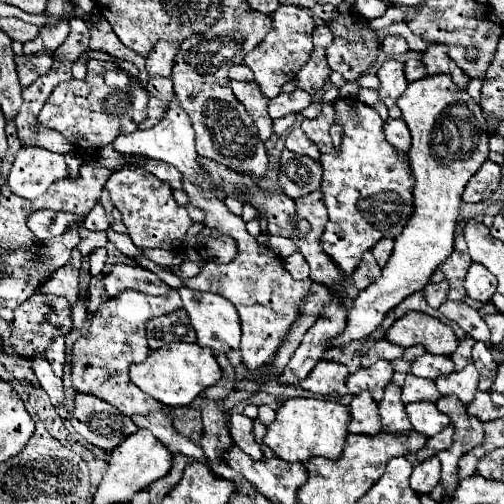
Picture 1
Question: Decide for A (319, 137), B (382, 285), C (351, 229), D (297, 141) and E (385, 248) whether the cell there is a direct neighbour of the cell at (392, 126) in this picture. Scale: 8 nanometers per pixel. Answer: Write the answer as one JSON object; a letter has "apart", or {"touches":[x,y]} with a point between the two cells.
{"A":"apart","B":{"touches":[409,131]},"C":{"touches":[390,141]},"D":"apart","E":"apart"}

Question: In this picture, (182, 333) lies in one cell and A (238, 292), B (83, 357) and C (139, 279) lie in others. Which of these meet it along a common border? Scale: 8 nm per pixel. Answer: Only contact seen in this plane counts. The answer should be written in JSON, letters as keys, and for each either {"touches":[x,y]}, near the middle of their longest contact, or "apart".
{"A":"apart","B":{"touches":[153,318]},"C":"apart"}

